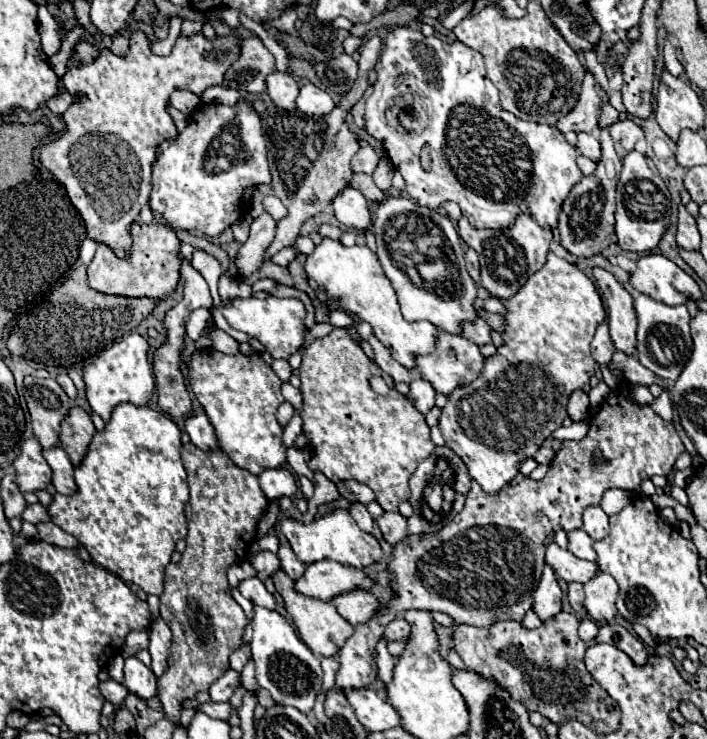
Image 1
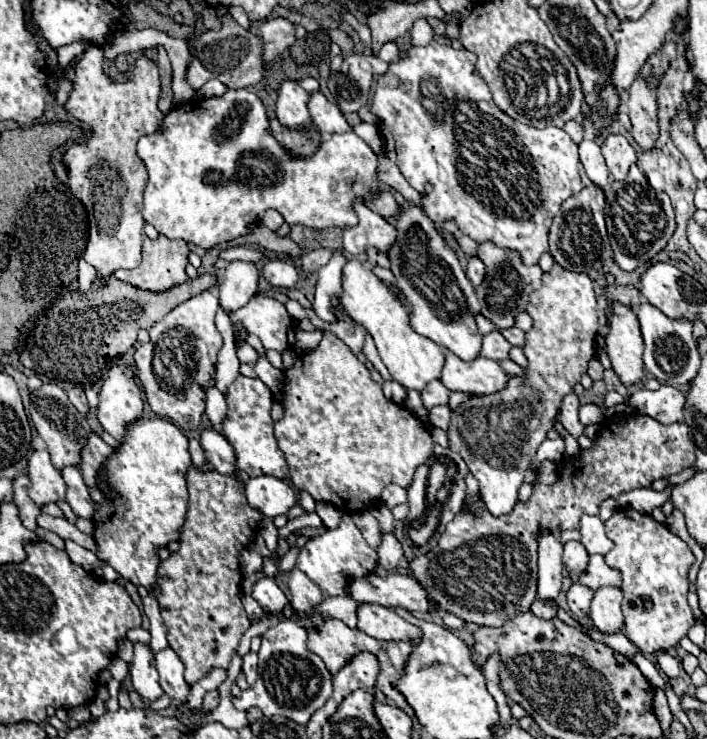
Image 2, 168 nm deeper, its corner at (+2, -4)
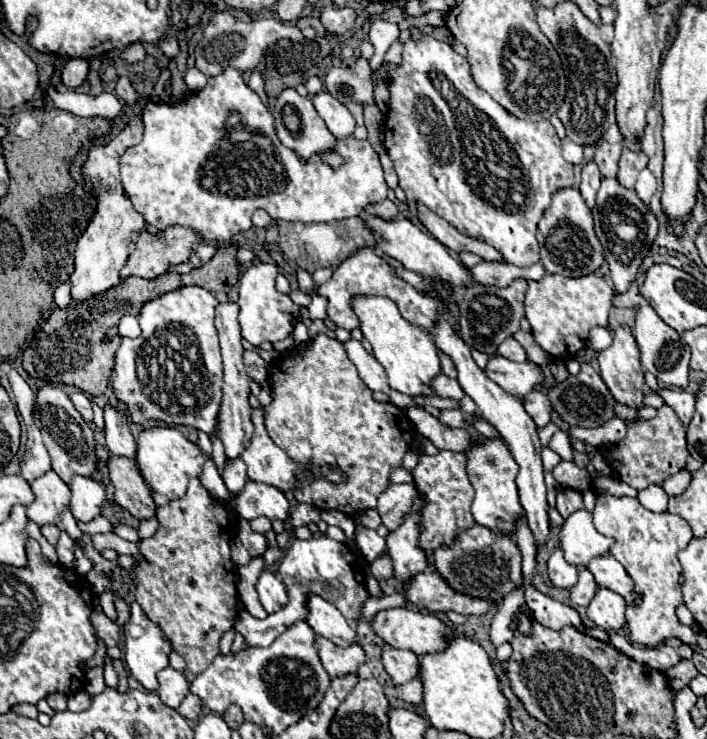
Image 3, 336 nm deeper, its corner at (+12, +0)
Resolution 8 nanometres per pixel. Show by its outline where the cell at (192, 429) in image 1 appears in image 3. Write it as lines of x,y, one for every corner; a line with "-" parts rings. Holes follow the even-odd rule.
232,459
232,461
224,461
224,469
222,469
222,479
226,483
226,487
230,489
230,493
238,493
244,489
244,483
248,479
246,475
246,465
242,459

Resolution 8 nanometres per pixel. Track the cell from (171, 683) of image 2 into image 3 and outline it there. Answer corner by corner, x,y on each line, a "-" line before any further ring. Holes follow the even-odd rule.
166,667
158,673
158,683
160,683
160,689
158,689
158,695
160,699
172,707
172,709
178,709
182,699
186,697
188,693
188,687
190,683
184,679
184,675
172,667

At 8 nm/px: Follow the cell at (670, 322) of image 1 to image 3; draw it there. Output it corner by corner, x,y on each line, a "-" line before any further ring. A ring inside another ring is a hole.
640,305
636,309
636,321
634,321
634,335
636,343
640,349
640,363
646,371
650,371
658,381
670,387
684,387
688,383
688,361
690,361
690,351
688,345
682,343
680,335
676,329
666,325
656,311
650,305

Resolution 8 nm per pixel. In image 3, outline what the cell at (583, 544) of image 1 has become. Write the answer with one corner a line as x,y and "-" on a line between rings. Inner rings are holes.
560,545
550,555
548,575
550,575
550,581
558,589
570,589
576,583
576,579
578,579
578,567
564,559
564,551
560,551

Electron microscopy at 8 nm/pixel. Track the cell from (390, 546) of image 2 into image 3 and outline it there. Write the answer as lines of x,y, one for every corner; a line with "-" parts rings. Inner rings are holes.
388,553
380,555
380,559
374,559
370,563
370,569
374,573
374,577
378,581
384,581
384,579
390,579
394,573
392,573
392,559
388,559

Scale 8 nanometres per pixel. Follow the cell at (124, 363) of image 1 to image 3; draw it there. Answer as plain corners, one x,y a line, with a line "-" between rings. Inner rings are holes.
106,405
104,409
104,435
106,435
106,447
114,455
124,455
124,457
134,457
136,453
136,443
134,437
128,429
128,417
124,411

